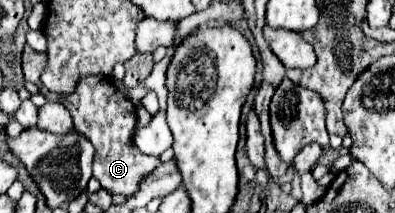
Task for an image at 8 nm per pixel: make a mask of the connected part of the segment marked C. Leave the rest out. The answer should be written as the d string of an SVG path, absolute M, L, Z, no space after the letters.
M30 45L24 47L22 55L22 69L26 81L32 81L40 87L40 91L50 101L60 101L68 107L74 119L74 127L78 133L88 137L92 145L96 147L94 157L94 177L100 181L104 189L110 193L122 193L122 195L134 195L140 189L140 183L144 177L148 177L162 161L160 157L148 157L138 151L134 145L134 127L136 127L136 107L134 103L118 89L114 83L104 75L88 75L88 79L82 79L78 83L78 93L60 95L54 91L44 89L40 83L40 75L46 69L46 53L34 51Z

